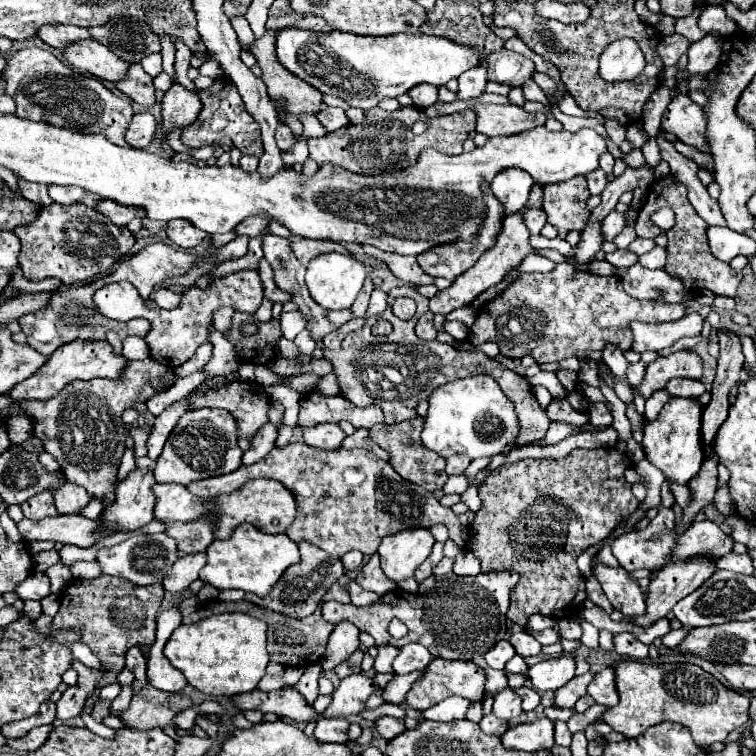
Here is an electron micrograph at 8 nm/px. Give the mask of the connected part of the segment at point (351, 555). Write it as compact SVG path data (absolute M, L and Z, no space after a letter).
M349 551L347 555L341 557L341 561L343 561L347 571L353 571L353 569L357 569L363 563L363 553L361 551Z

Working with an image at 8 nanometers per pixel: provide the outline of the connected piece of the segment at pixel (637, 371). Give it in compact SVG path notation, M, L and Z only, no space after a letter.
M639 361L639 363L633 363L629 365L629 383L633 387L639 387L639 383L643 383L643 375L645 375L645 363Z

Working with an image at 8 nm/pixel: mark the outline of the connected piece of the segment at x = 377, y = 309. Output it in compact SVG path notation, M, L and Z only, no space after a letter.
M375 287L375 289L373 289L373 293L371 293L371 303L369 303L369 309L367 309L365 317L379 315L379 313L383 313L383 311L385 311L385 307L387 307L387 293L385 293L385 291L381 291L379 287Z

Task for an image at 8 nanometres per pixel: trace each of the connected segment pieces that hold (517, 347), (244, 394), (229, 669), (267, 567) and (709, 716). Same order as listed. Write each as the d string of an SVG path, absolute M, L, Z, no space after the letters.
M569 263L555 265L549 273L525 273L519 281L515 281L507 291L503 291L497 299L489 301L477 313L477 319L469 333L471 345L481 345L493 341L499 345L501 355L521 359L531 355L537 363L555 363L565 357L579 357L579 359L599 359L607 345L615 345L621 351L631 349L633 333L631 323L665 323L677 321L685 315L685 305L669 305L669 303L655 303L655 301L639 301L625 293L621 287L621 279L617 275L603 277L593 275L591 271L575 271Z
M233 381L221 389L209 389L205 395L191 399L191 409L197 407L221 407L231 409L239 419L239 447L247 451L253 435L269 423L269 397L259 383Z
M221 613L197 623L179 625L165 645L165 657L205 695L241 695L253 691L269 663L267 623L247 613Z
M243 523L229 539L215 539L207 547L207 565L199 571L199 579L217 589L241 589L257 595L267 595L283 577L283 573L299 561L301 557L297 543L293 543L285 533L267 535L251 523Z
M619 661L615 667L615 675L617 675L617 691L619 691L619 703L615 707L611 707L609 711L603 713L605 723L609 723L613 727L613 731L623 733L625 737L635 737L641 735L645 729L649 729L651 725L663 723L663 721L671 721L671 723L681 723L685 725L697 747L707 749L709 745L717 743L717 741L725 741L727 735L745 725L749 719L749 697L745 693L737 693L729 687L725 687L721 681L717 681L713 675L707 673L691 673L687 669L687 665L655 665L655 663L641 663L641 661Z

